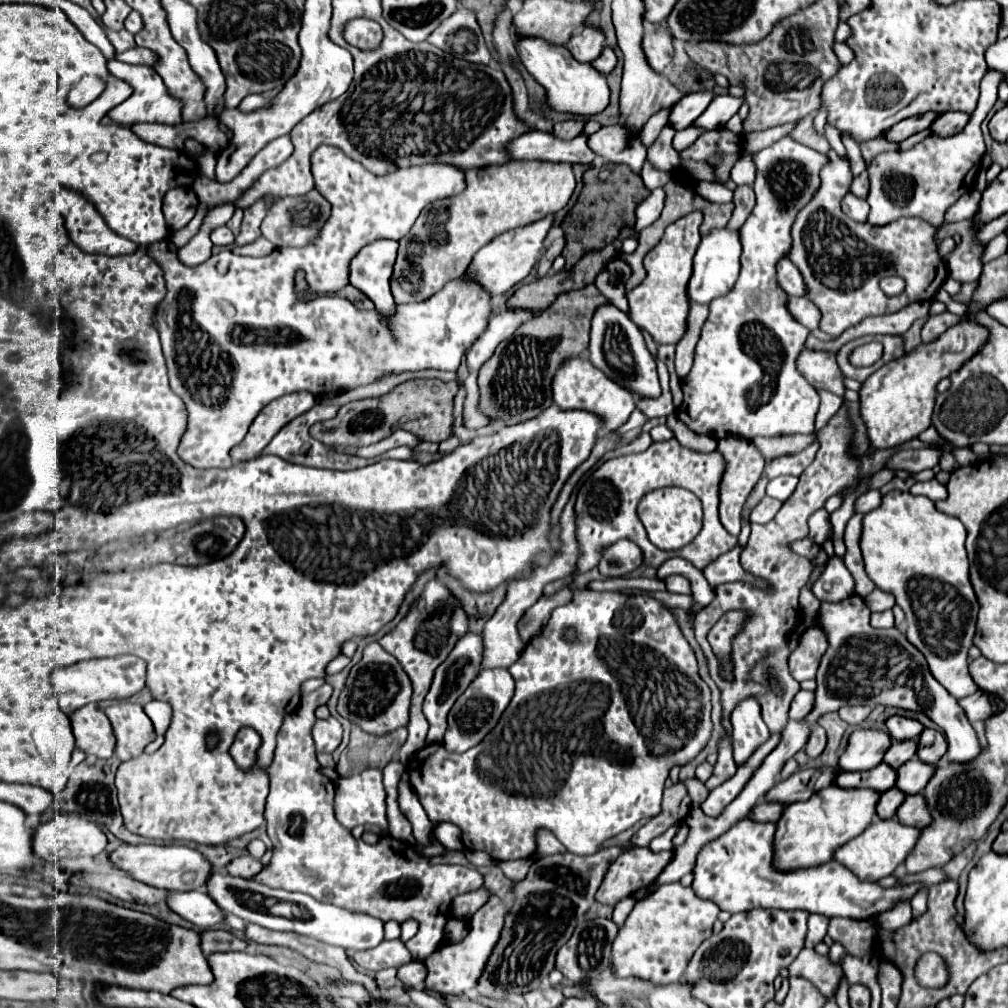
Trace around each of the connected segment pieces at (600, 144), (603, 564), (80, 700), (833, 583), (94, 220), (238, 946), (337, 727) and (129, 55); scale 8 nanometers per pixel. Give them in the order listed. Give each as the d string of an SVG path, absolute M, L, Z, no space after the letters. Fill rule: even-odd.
M622 125L602 127L588 137L588 147L606 163L626 163L636 175L640 175L646 161L646 147L640 143L640 137L630 141Z
M620 539L614 545L602 549L598 569L602 575L622 577L622 575L634 571L638 565L642 565L640 547L636 543L630 543L630 539Z
M132 655L110 657L110 659L90 659L70 667L56 669L52 673L54 693L58 697L60 709L66 715L72 715L76 709L88 703L96 703L104 699L126 699L130 695L136 695L140 689L144 689L144 679L146 679L146 663Z
M832 555L822 575L812 583L812 593L820 601L842 601L854 593L854 577L838 555Z
M58 189L56 193L56 207L66 219L66 227L70 237L84 249L92 253L108 253L108 255L120 255L120 253L134 253L140 248L126 237L116 235L104 219L82 199L82 195L72 193L70 189Z
M210 929L210 931L202 931L200 945L202 945L202 951L210 955L210 953L220 953L220 951L246 951L248 943L232 931Z
M334 717L317 719L312 728L312 737L318 753L332 753L342 741L342 725Z
M134 47L128 49L120 55L116 55L116 59L124 61L124 63L134 63L134 65L146 65L146 67L154 67L156 65L156 53L150 49L142 49L142 47Z

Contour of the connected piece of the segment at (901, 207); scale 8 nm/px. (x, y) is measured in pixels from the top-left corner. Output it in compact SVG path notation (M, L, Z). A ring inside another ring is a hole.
M990 69L986 73L986 79L982 79L982 85L980 85L978 107L974 109L974 113L970 115L970 121L958 135L952 135L946 139L928 137L904 153L900 151L882 153L868 165L868 175L870 175L868 223L886 225L900 217L920 217L922 221L932 223L934 227L944 223L942 217L946 207L956 203L966 191L974 187L974 177L980 169L980 163L986 151L980 125L998 99L1000 81L1002 81L1002 75L998 71Z

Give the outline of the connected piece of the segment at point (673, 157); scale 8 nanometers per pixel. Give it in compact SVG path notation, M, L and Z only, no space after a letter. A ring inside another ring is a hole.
M666 125L658 139L654 141L654 145L648 147L648 161L660 171L674 171L680 169L680 165L684 165L678 157L678 151L672 147L674 133L676 131L670 125Z

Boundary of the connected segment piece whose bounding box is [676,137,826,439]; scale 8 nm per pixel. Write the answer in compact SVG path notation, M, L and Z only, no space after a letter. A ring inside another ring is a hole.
M784 137L780 141L776 141L774 145L754 153L754 163L756 163L756 181L754 181L754 193L756 193L756 207L754 211L750 213L750 217L746 219L746 223L742 225L740 229L740 243L742 243L742 269L740 269L740 277L734 285L734 289L720 297L720 299L714 299L710 303L710 315L702 327L702 335L698 339L698 345L696 345L696 355L694 355L694 365L692 365L692 371L682 379L682 391L684 391L684 403L676 409L676 415L680 417L682 423L686 423L692 431L700 433L700 435L708 435L708 437L714 437L714 439L722 439L722 437L746 437L746 439L754 439L758 435L764 435L764 437L770 437L770 435L780 435L780 433L814 433L814 417L816 417L816 411L818 411L818 405L820 405L820 395L818 391L796 371L796 357L798 353L804 349L804 341L808 337L808 329L802 327L798 321L794 321L794 317L788 313L786 309L786 293L780 289L780 285L776 283L776 269L774 265L778 263L780 257L784 257L788 251L790 251L790 227L796 219L796 213L812 199L814 191L818 189L818 171L822 169L822 165L826 163L826 155L810 149L810 147L804 147L800 143L796 143L794 139L790 137Z

